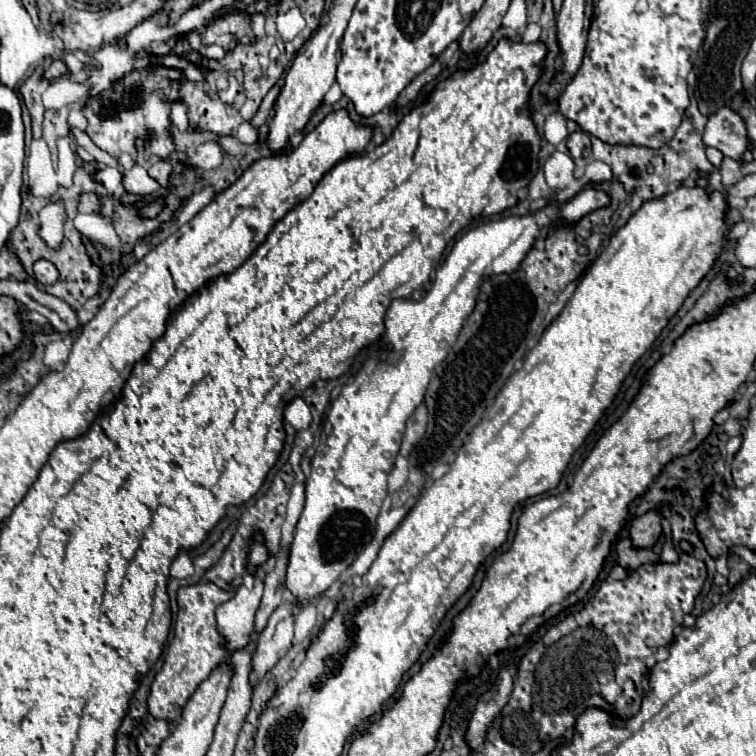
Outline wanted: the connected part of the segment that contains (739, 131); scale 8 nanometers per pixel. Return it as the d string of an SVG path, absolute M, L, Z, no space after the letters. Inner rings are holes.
M730 106L720 108L716 114L712 114L708 118L708 124L706 124L704 136L702 136L706 146L714 146L724 156L730 156L734 160L738 160L746 150L744 138L746 138L746 144L748 144L746 122Z

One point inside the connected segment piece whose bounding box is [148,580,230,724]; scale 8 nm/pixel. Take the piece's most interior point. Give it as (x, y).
(195, 650)

